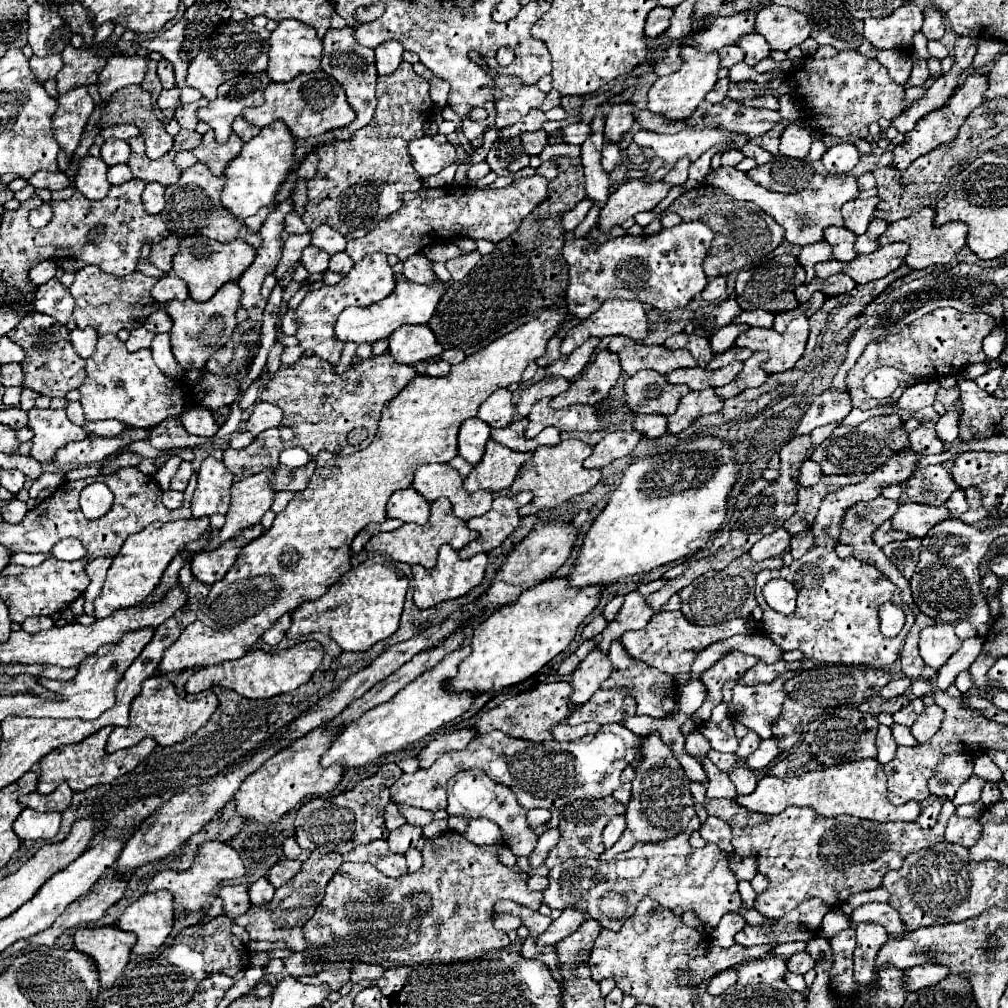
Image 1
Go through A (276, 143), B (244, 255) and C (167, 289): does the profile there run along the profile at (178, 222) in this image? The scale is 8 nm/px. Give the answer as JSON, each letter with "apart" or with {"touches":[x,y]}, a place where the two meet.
{"A":{"touches":[223,203]},"B":{"touches":[220,240]},"C":"apart"}

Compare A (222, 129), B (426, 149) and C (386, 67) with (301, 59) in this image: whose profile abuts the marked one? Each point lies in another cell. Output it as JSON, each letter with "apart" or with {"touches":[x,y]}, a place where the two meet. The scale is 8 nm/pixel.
{"A":{"touches":[268,76]},"B":"apart","C":"apart"}

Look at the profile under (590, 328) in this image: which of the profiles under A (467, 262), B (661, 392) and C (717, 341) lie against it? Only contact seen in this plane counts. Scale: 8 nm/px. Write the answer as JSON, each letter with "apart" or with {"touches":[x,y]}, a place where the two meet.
{"A":"apart","B":"apart","C":"apart"}

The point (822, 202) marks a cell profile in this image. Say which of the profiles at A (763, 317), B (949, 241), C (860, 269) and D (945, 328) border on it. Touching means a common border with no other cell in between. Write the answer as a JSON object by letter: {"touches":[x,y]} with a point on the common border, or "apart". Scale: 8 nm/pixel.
{"A":"apart","B":"apart","C":"apart","D":"apart"}

